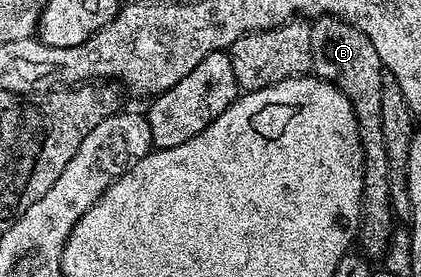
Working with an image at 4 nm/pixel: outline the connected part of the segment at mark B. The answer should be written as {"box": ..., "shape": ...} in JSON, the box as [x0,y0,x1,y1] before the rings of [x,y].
{"box":[311,16,394,258],"shape":[[[317,16],[311,21],[311,26],[312,72],[335,88],[340,88],[342,94],[346,94],[346,98],[352,103],[356,115],[360,144],[364,147],[364,199],[358,244],[365,248],[363,251],[369,257],[380,258],[388,249],[394,229],[394,213],[388,185],[388,159],[386,146],[382,142],[382,82],[385,73],[378,58],[378,50],[374,50],[374,42],[370,42],[370,38],[353,24],[347,24],[338,16]]]}

